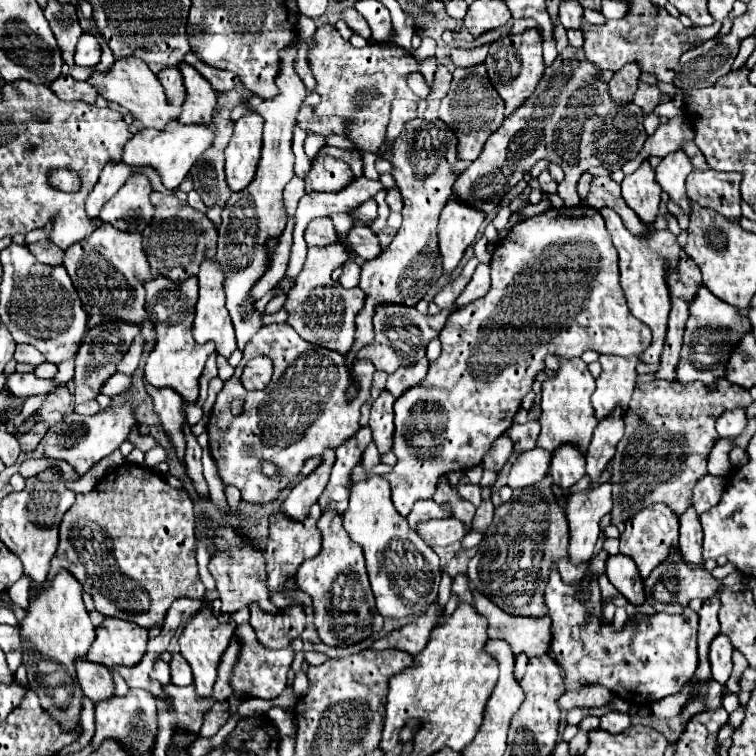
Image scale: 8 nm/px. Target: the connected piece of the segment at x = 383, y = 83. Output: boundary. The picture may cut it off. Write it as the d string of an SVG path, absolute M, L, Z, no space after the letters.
M324 24L314 34L316 46L310 52L310 70L318 82L316 92L322 102L316 114L352 118L356 136L348 136L364 152L378 152L384 142L386 126L390 120L390 106L396 98L412 98L406 78L412 72L412 56L396 44L368 44L354 48L346 42L332 24Z

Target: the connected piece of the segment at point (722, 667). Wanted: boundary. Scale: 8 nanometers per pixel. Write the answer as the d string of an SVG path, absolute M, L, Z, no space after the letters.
M722 632L710 644L710 666L712 666L712 678L720 684L726 684L732 672L732 644Z

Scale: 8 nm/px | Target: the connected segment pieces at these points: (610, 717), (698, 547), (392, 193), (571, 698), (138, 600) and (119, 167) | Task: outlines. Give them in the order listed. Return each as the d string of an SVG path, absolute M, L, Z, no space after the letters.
M612 710L612 712L608 712L608 714L602 716L600 728L608 730L608 732L622 732L622 730L630 728L630 714L628 712Z
M692 506L680 516L680 550L686 562L702 566L702 528L698 514Z
M392 188L388 190L388 196L386 196L386 204L390 206L390 212L402 212L402 194L398 188Z
M584 686L580 690L564 692L560 696L560 710L568 712L572 708L604 708L614 700L614 694L602 686Z
M122 464L116 472L112 488L98 486L92 492L76 494L74 506L62 518L60 544L52 558L48 578L52 578L60 568L66 568L94 598L96 610L104 616L130 620L144 628L162 628L164 616L174 600L204 598L204 584L198 578L198 564L194 558L194 502L186 490L172 488L164 476L154 470L144 470L136 464Z
M112 162L112 166L104 166L98 184L94 186L94 190L90 192L90 196L86 200L88 216L92 216L92 218L98 216L104 202L116 194L116 190L126 182L126 178L130 174L132 174L132 168L124 166L124 162Z

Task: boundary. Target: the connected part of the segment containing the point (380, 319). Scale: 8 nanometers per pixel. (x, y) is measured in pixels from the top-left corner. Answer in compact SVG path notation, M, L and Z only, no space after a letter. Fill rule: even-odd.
M380 306L380 310L376 310L376 318L372 318L376 344L364 346L364 350L360 350L356 358L366 358L376 366L376 370L384 370L388 374L400 366L416 364L426 354L426 344L440 334L448 316L450 310L440 310L434 316L422 316L416 312L416 308L408 308L408 306ZM392 310L396 310L396 314L392 314Z

